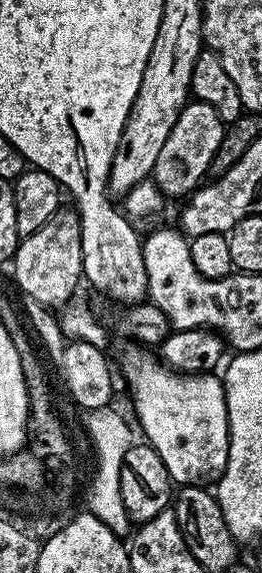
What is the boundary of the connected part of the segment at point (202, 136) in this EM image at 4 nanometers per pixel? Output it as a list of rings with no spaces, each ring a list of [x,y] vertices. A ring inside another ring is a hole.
[[[188,100],[177,123],[173,123],[173,131],[169,131],[169,139],[165,139],[161,152],[157,155],[153,180],[164,198],[186,199],[204,184],[211,172],[214,156],[222,145],[224,130],[225,122],[216,106],[204,101]]]

